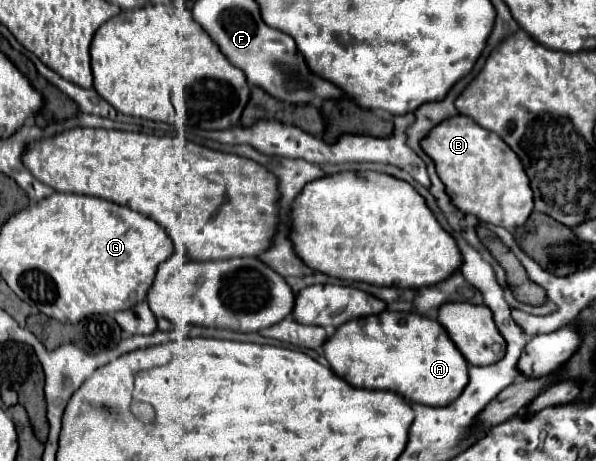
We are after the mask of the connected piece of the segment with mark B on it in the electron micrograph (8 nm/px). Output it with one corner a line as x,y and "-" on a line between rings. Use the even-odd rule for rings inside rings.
454,115
430,129
420,145
424,153
434,159
438,177
460,211
510,231
526,223
534,209
530,181
516,153
496,133
478,127
478,123
466,115

